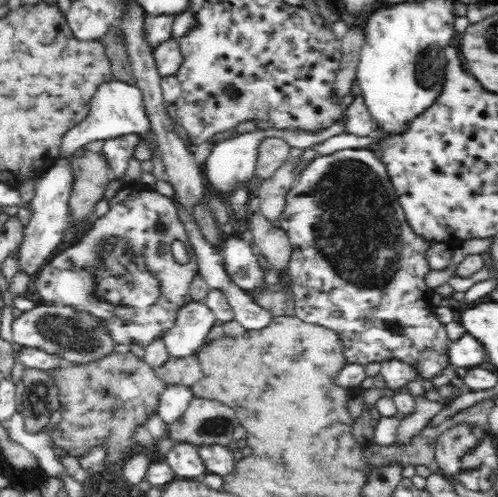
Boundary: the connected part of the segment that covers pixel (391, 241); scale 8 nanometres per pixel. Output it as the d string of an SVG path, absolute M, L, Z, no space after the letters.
M362 147L361 149L346 148L326 154L326 156L314 157L303 168L299 174L299 180L294 188L288 194L286 206L282 216L280 216L280 228L286 231L292 243L292 258L290 258L290 268L288 274L291 287L292 299L294 300L294 312L303 322L312 322L322 324L323 326L333 328L341 337L345 347L346 362L350 364L361 364L365 366L369 362L386 362L386 360L402 361L418 371L418 377L424 381L431 381L436 376L442 376L450 366L449 349L453 342L447 334L446 327L438 320L434 311L432 302L433 291L426 286L426 276L432 272L432 267L428 262L428 250L432 248L434 241L418 234L414 227L406 220L406 213L398 201L398 194L394 190L392 179L390 179L389 170L386 169L384 159L377 151Z

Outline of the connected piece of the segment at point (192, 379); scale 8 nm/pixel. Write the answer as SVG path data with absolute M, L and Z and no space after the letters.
M191 355L182 359L170 358L155 370L158 379L168 385L181 385L190 388L202 379L202 367L198 358Z

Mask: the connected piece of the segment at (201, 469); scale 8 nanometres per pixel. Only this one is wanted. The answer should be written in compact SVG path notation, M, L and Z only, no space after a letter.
M177 442L166 454L165 464L170 466L176 476L182 479L202 479L208 472L198 457L193 444Z

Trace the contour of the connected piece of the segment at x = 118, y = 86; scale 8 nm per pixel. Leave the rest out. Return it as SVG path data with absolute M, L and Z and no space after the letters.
M116 78L106 79L99 83L95 88L94 94L89 102L90 110L83 122L65 132L61 140L60 152L57 158L71 158L71 156L81 147L89 142L116 138L128 133L138 133L144 142L148 142L152 154L156 154L156 147L152 143L153 132L150 131L151 125L145 113L143 94L136 83L118 80Z

